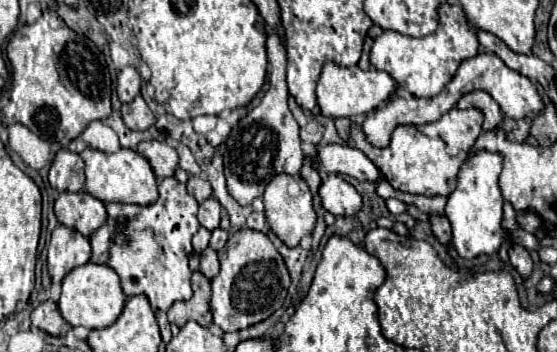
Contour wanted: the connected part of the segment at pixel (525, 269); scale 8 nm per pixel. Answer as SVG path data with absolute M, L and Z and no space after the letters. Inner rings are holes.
M514 244L509 249L509 260L523 279L530 276L533 271L533 262L527 249Z

